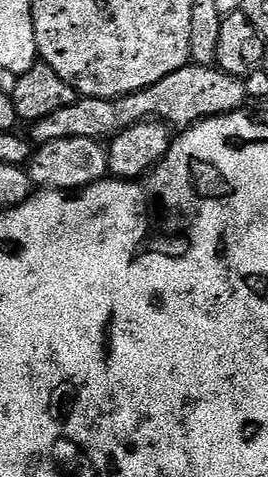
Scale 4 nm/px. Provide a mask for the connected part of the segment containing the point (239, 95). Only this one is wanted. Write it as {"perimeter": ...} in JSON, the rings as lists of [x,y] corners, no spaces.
{"perimeter":[[[188,63],[173,71],[173,75],[165,75],[165,79],[153,83],[153,87],[145,87],[124,97],[79,97],[69,103],[69,107],[61,107],[48,117],[35,118],[29,137],[36,146],[51,143],[53,139],[73,137],[99,141],[116,137],[121,131],[133,127],[133,123],[148,119],[166,121],[171,127],[186,127],[197,124],[204,117],[233,113],[244,108],[247,100],[247,87],[240,78],[229,75],[215,65]]]}

